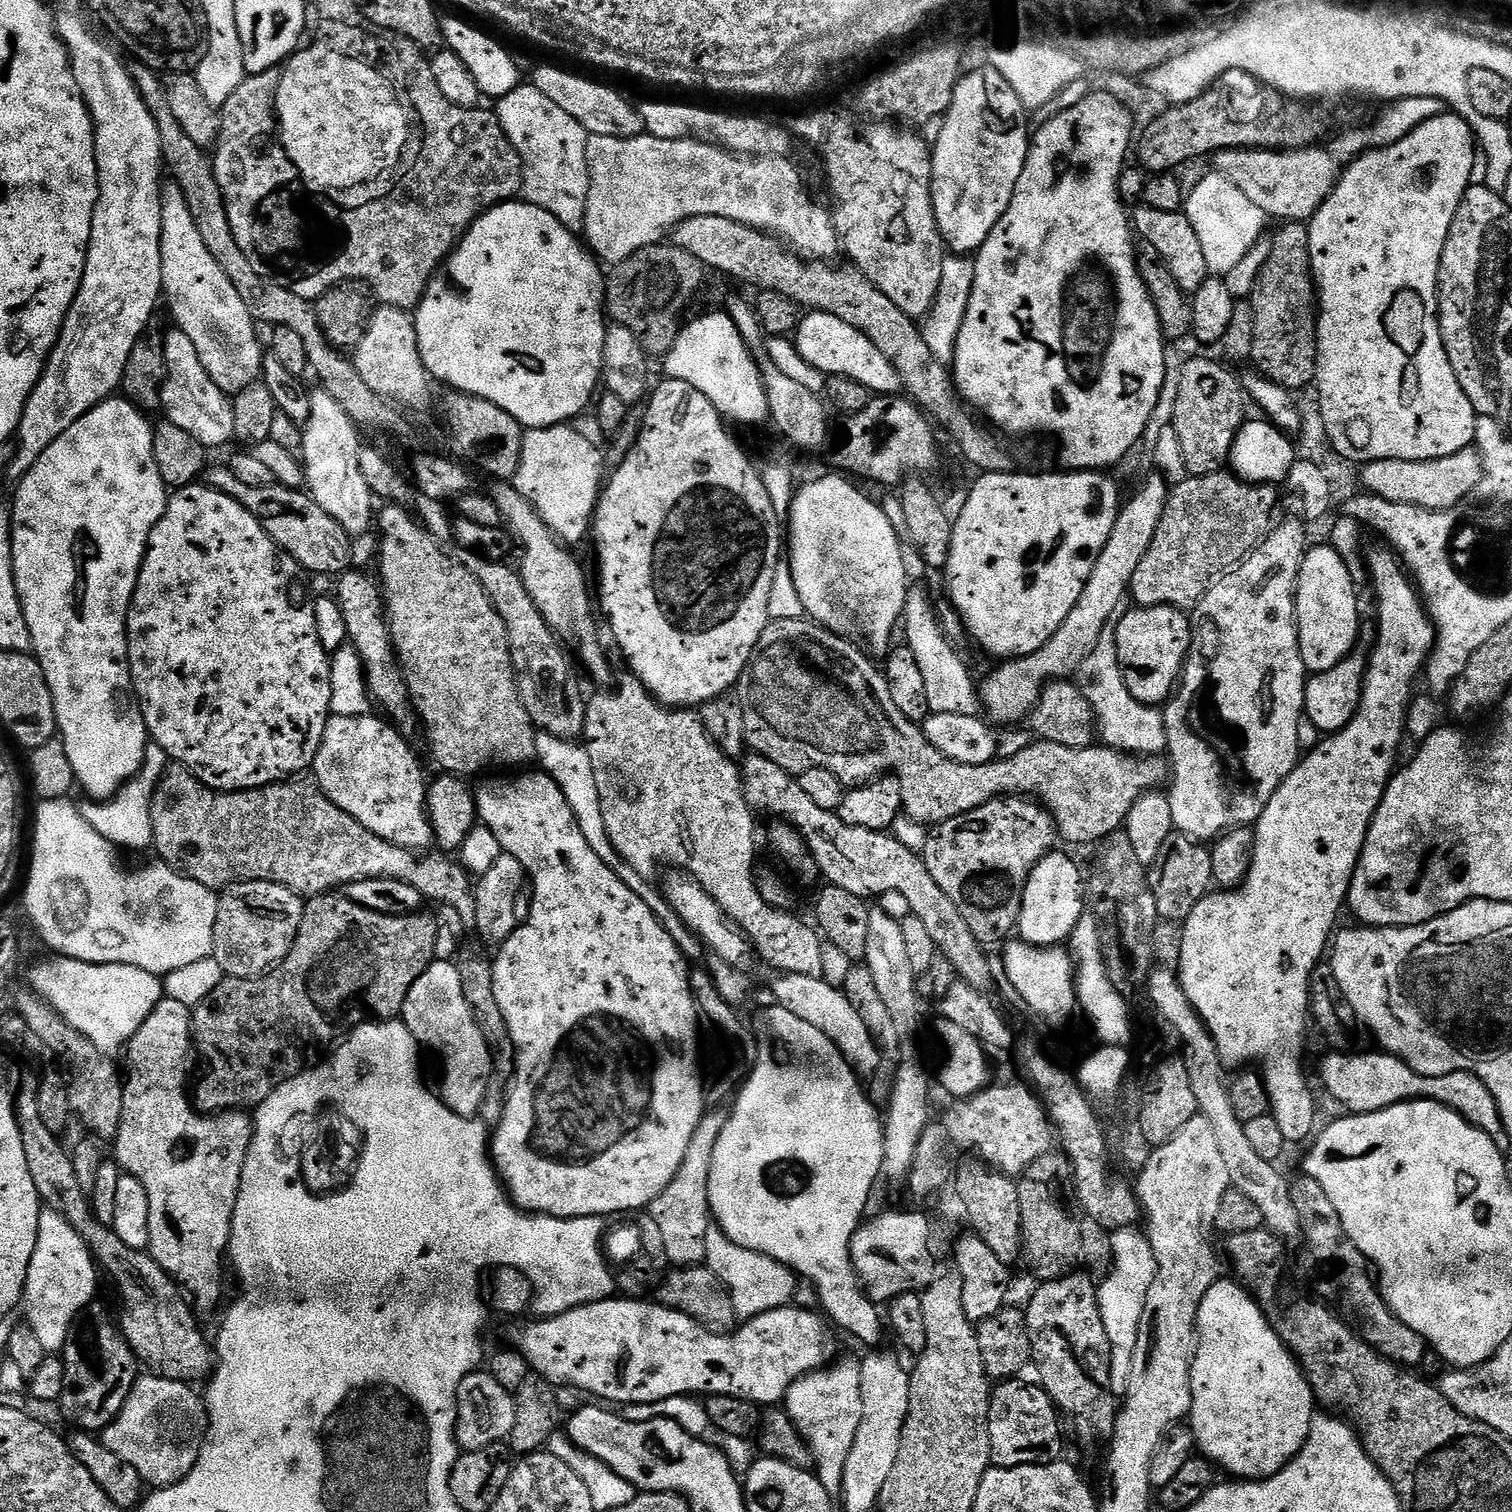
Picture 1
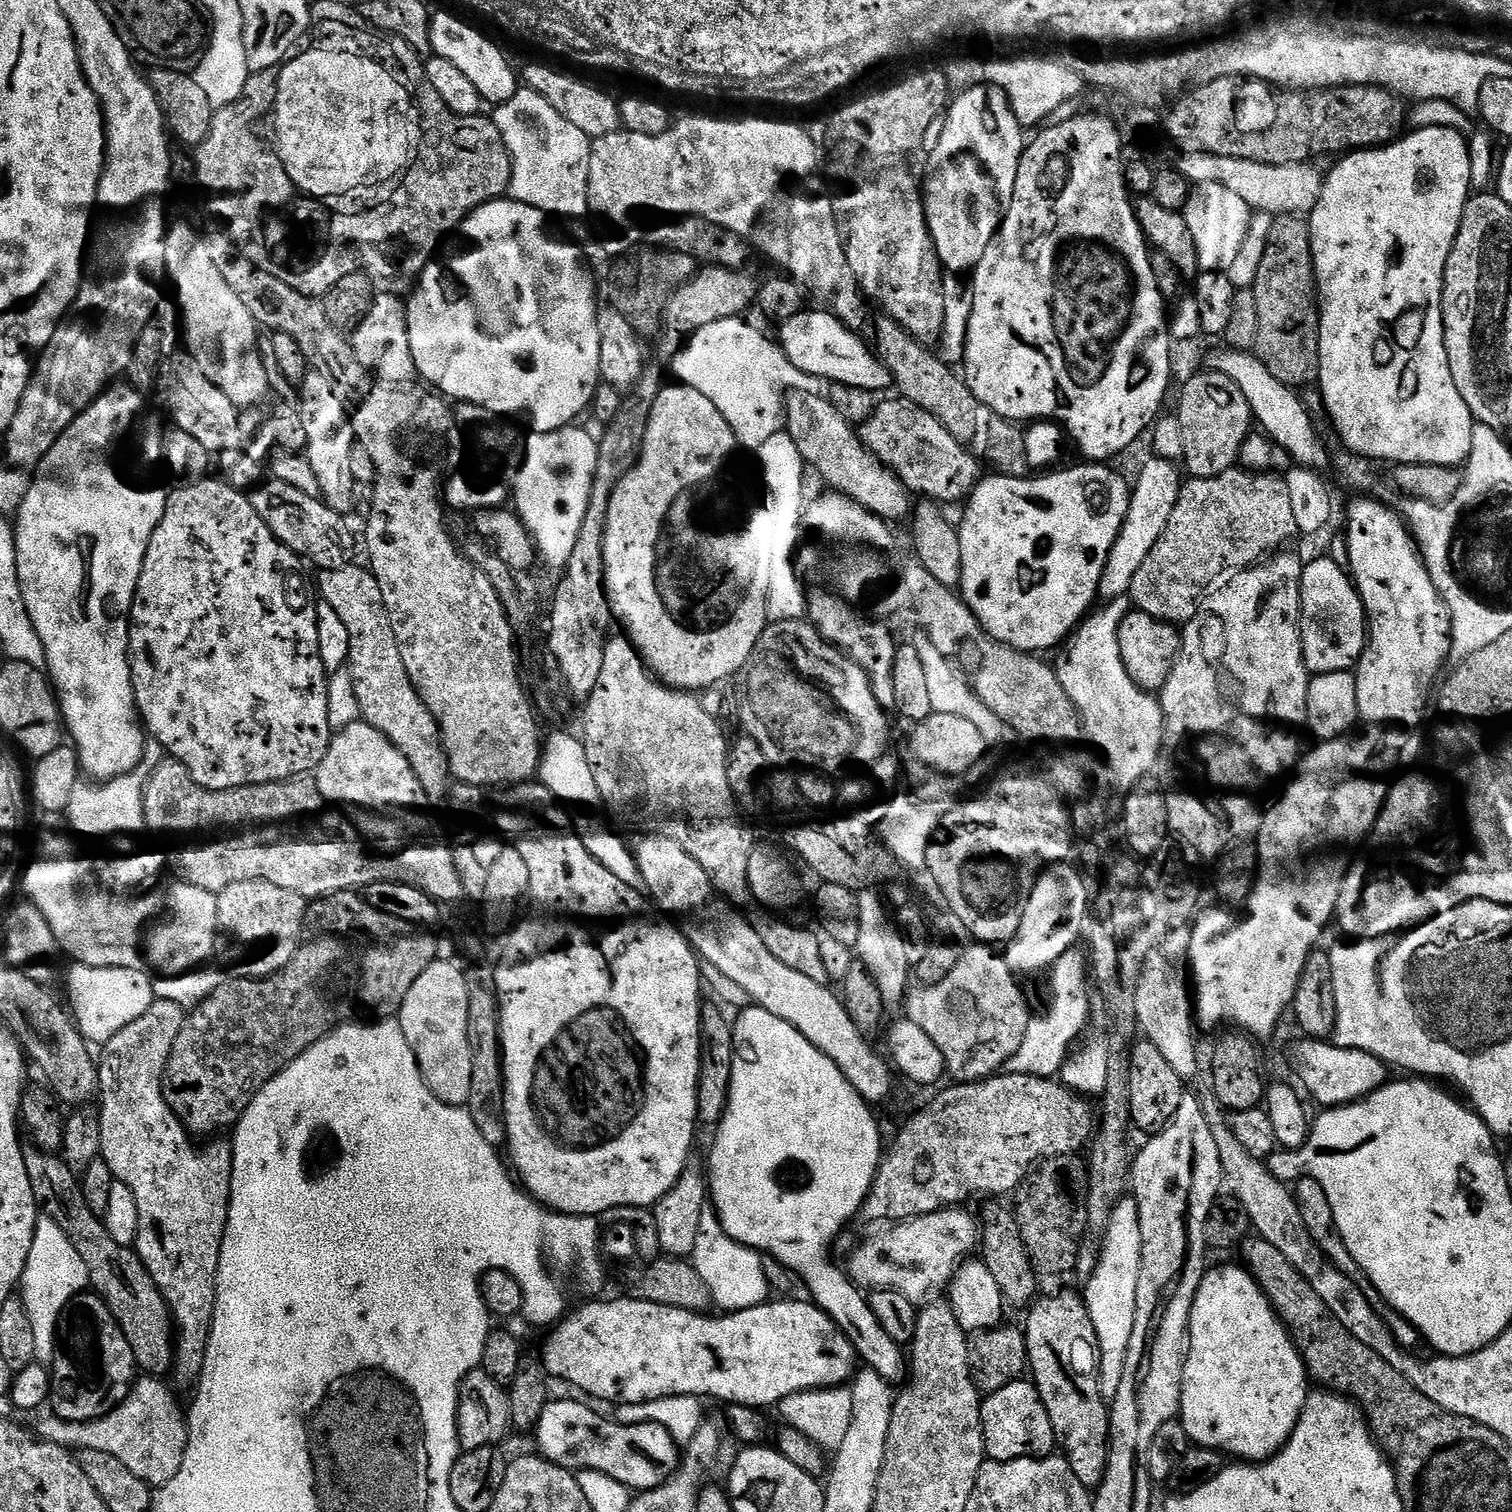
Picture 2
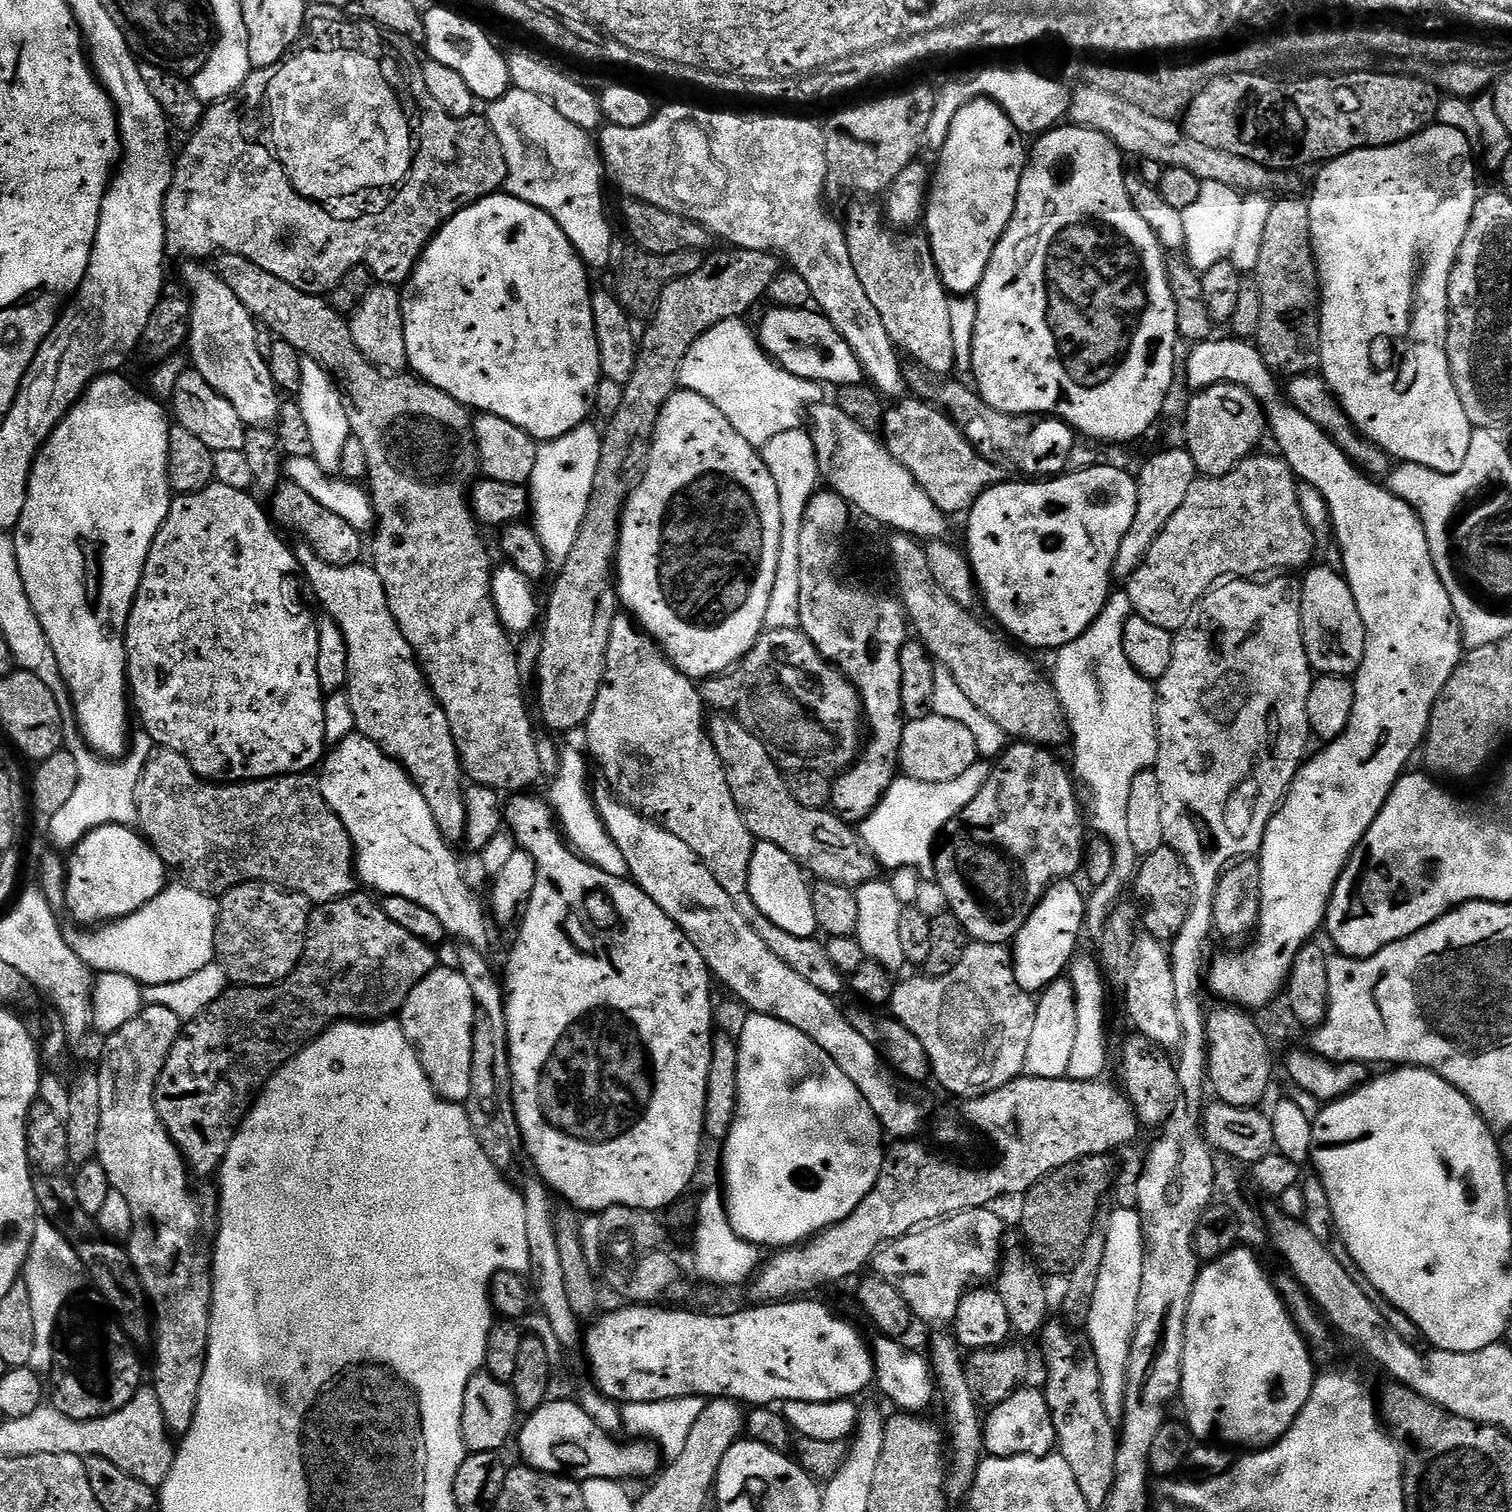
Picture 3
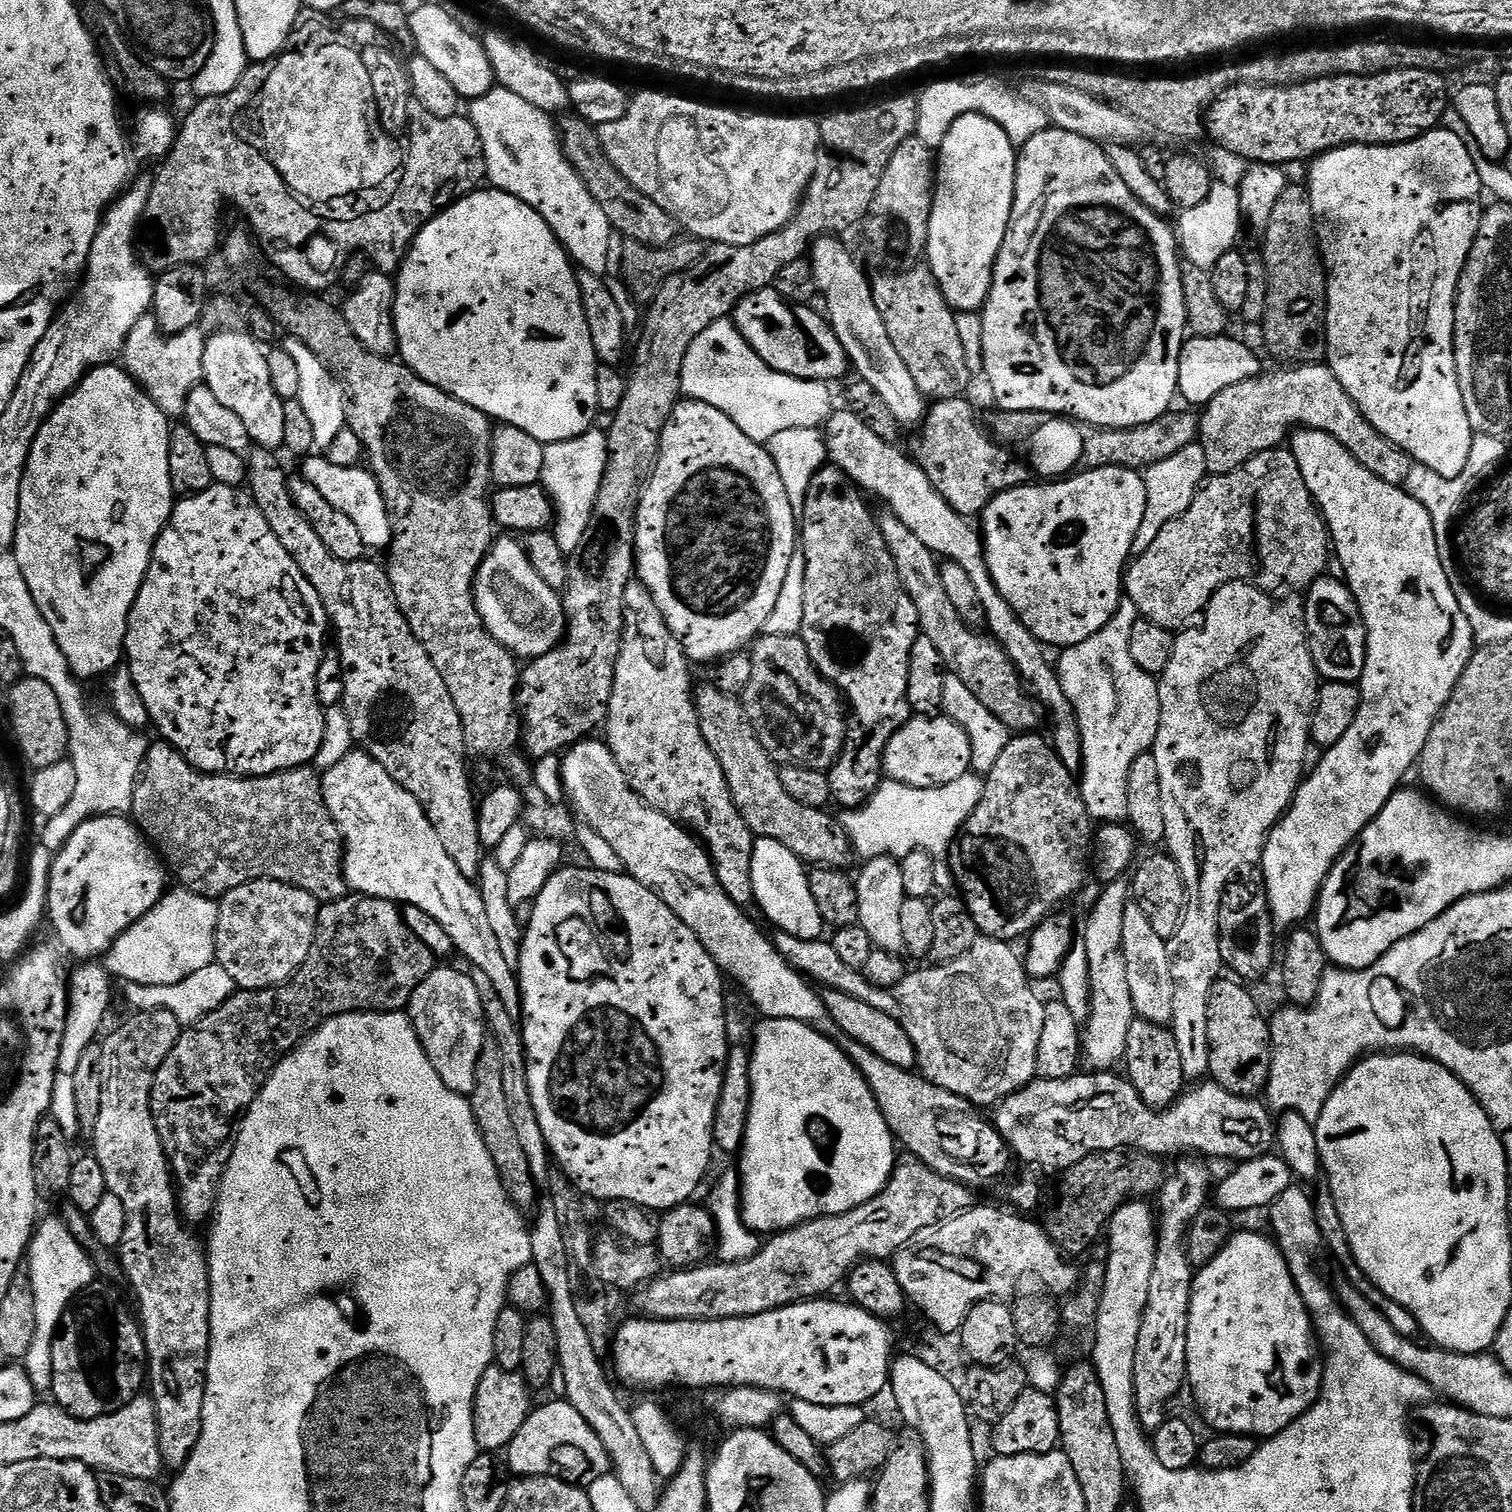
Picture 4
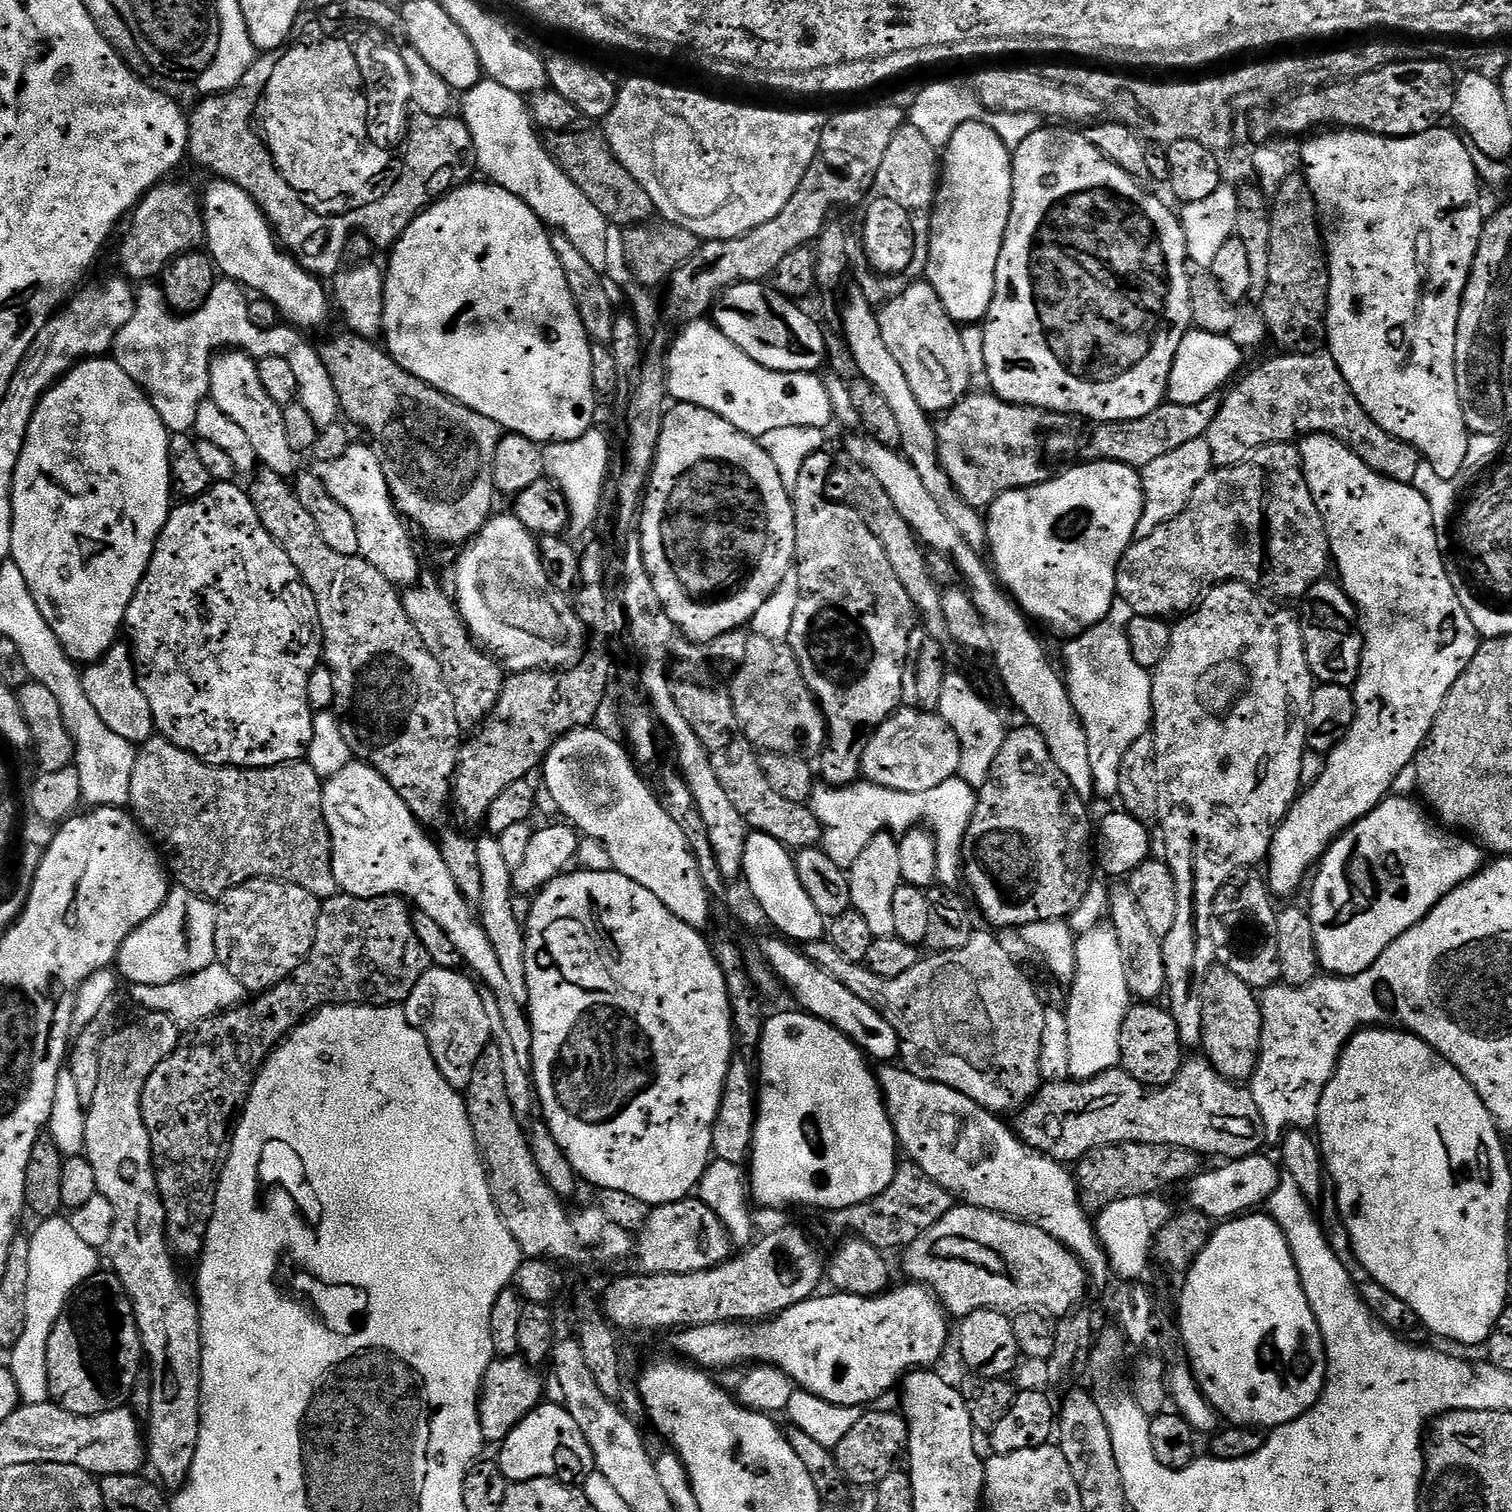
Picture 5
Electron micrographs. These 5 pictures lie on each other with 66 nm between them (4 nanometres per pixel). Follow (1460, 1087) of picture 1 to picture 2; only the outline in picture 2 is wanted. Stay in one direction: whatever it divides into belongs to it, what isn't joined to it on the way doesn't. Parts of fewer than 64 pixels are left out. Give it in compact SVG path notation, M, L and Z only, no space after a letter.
M1300 1038L1297 1044L1292 1044L1288 1048L1288 1064L1292 1067L1294 1075L1300 1079L1299 1087L1305 1093L1309 1092L1318 1103L1324 1104L1325 1109L1343 1108L1345 1104L1355 1104L1357 1100L1364 1100L1372 1092L1379 1091L1389 1083L1389 1065L1378 1059L1374 1054L1363 1052L1357 1048L1339 1048L1334 1042L1329 1042L1324 1038Z

